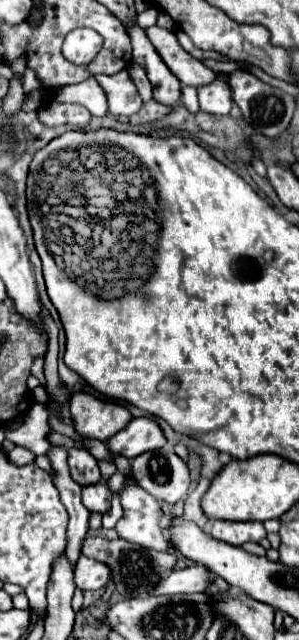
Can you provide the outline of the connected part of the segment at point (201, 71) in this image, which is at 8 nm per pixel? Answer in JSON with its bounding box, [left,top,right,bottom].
[145,26,213,86]

